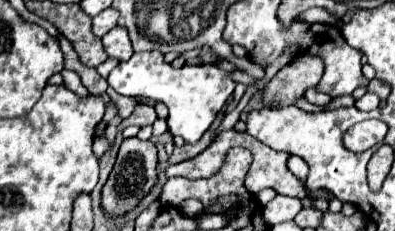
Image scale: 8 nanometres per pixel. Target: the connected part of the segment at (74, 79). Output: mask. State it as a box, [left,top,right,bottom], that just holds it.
[60,70,88,98]

